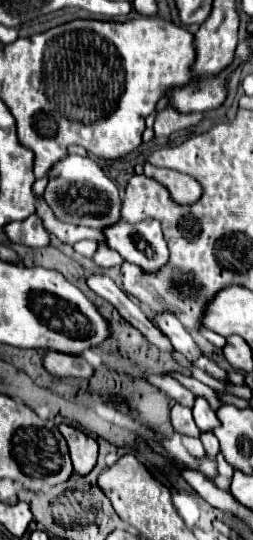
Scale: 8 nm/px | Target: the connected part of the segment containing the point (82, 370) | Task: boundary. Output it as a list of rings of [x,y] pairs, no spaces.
[[[50,351],[44,355],[42,365],[52,377],[76,377],[76,379],[92,377],[92,367],[84,361],[84,357]]]

